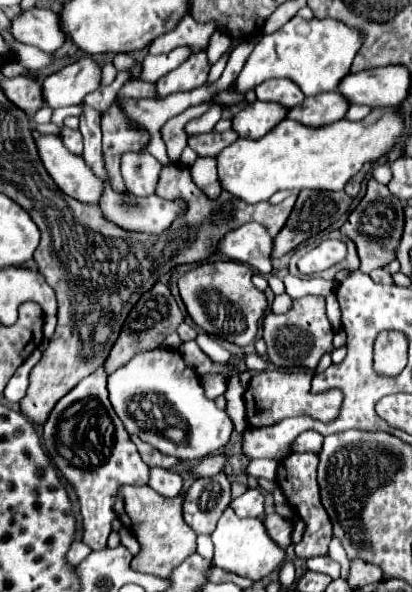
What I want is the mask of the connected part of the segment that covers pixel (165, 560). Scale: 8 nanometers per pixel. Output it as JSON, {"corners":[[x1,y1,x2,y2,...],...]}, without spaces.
{"corners":[[122,486,116,498,118,520,136,536,140,542,140,554,134,556,132,568,142,574,168,576,184,558,196,552,196,532,182,518,184,494,166,498,154,492,150,486]]}

